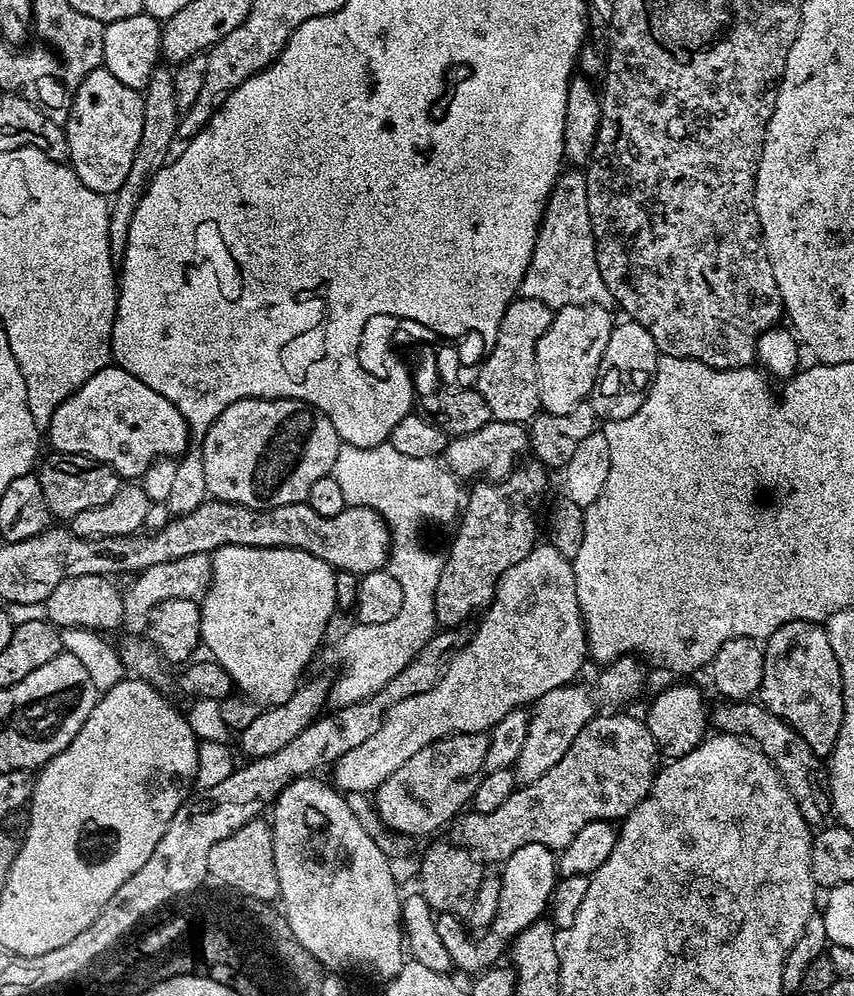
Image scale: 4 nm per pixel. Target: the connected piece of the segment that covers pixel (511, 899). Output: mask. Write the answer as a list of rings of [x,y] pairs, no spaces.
[[[541,844],[522,846],[514,850],[514,854],[510,854],[510,858],[502,866],[502,871],[504,874],[501,873],[500,876],[498,910],[488,931],[475,936],[466,930],[465,921],[461,917],[445,912],[437,915],[436,925],[440,941],[446,945],[453,965],[464,972],[479,974],[485,968],[493,967],[499,961],[496,959],[500,956],[500,948],[509,945],[526,926],[541,919],[549,911],[552,892],[556,889],[558,879],[558,856],[553,849]]]

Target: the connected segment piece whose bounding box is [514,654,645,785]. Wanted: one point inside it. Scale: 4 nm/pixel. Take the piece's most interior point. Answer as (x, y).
(554, 720)

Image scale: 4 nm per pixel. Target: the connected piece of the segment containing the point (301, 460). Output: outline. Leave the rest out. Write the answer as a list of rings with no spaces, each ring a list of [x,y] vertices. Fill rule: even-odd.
[[[242,398],[218,414],[199,445],[209,497],[254,510],[274,510],[274,506],[305,503],[314,482],[331,473],[341,443],[334,422],[313,404],[290,398]]]

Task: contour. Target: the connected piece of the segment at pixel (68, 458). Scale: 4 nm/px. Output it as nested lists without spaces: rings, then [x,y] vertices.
[[[53,451],[47,455],[39,461],[38,475],[46,506],[55,519],[56,516],[60,519],[57,521],[71,522],[74,514],[82,514],[82,510],[94,510],[94,506],[110,502],[110,498],[114,498],[114,494],[118,494],[122,487],[122,477],[114,469],[91,460],[89,456]]]

